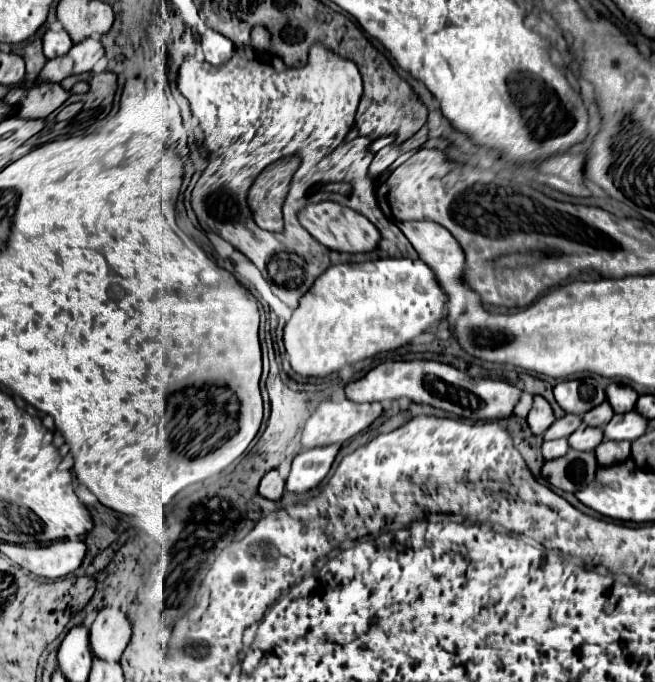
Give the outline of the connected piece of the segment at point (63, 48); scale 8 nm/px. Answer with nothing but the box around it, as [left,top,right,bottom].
[43,31,73,59]

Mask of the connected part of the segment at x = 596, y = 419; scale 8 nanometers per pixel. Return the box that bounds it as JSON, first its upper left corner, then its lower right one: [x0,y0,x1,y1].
[583,401,613,427]

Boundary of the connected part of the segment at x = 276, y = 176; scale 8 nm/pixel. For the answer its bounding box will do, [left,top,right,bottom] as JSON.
[249,159,299,231]

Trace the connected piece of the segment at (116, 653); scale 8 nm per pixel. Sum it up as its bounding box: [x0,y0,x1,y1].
[89,609,131,663]

